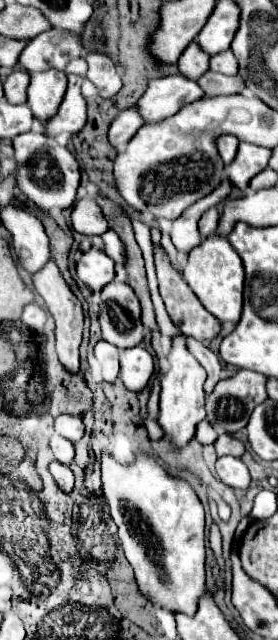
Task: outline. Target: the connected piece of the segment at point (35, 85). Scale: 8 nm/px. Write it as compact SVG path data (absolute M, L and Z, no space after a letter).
M47 69L39 73L31 73L31 83L27 89L27 105L35 113L37 121L45 121L55 109L59 101L63 101L63 93L67 89L67 75L59 69Z

